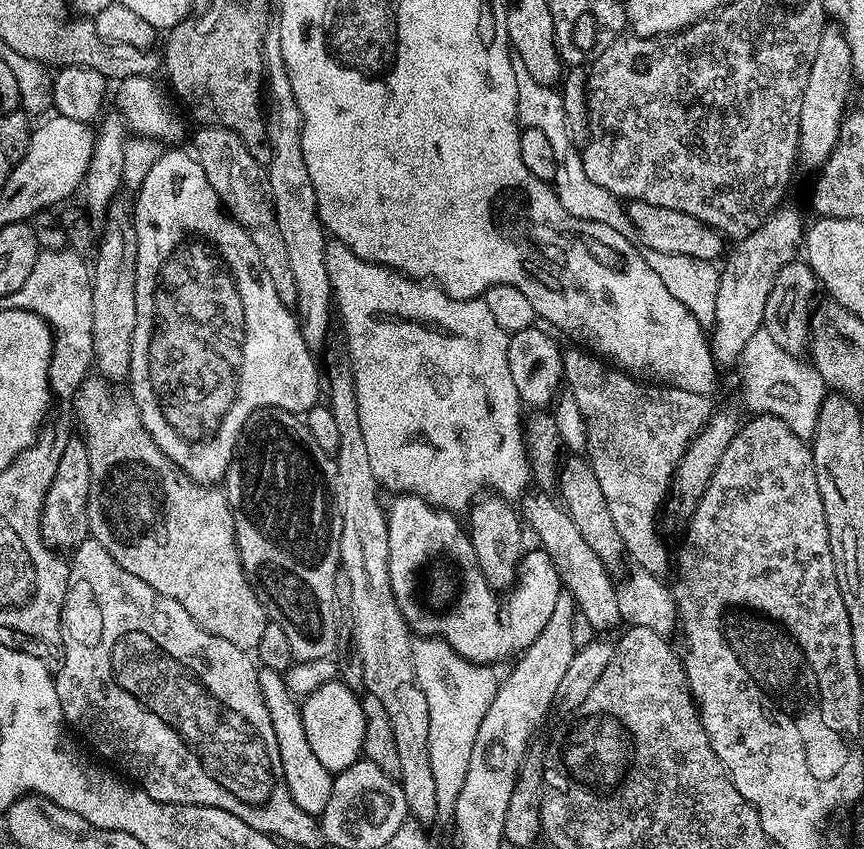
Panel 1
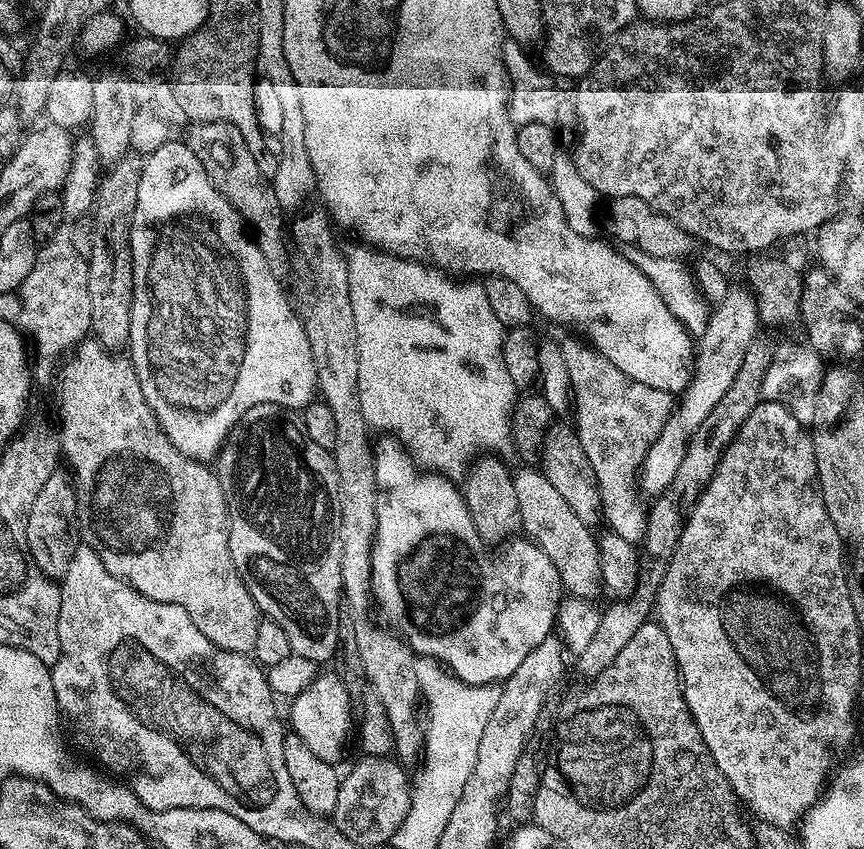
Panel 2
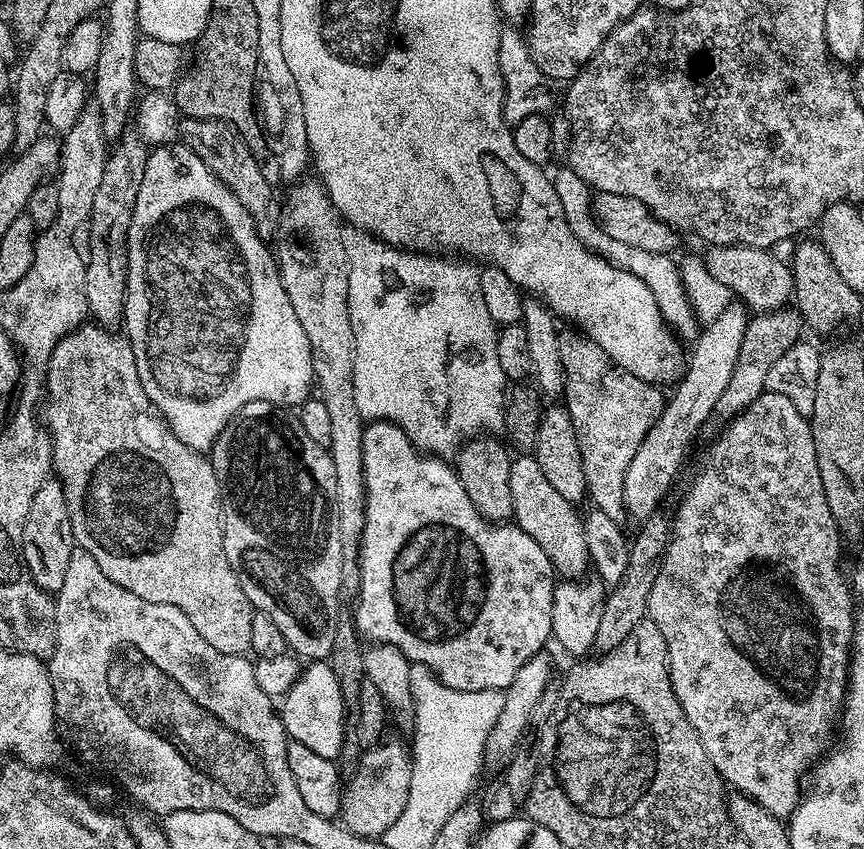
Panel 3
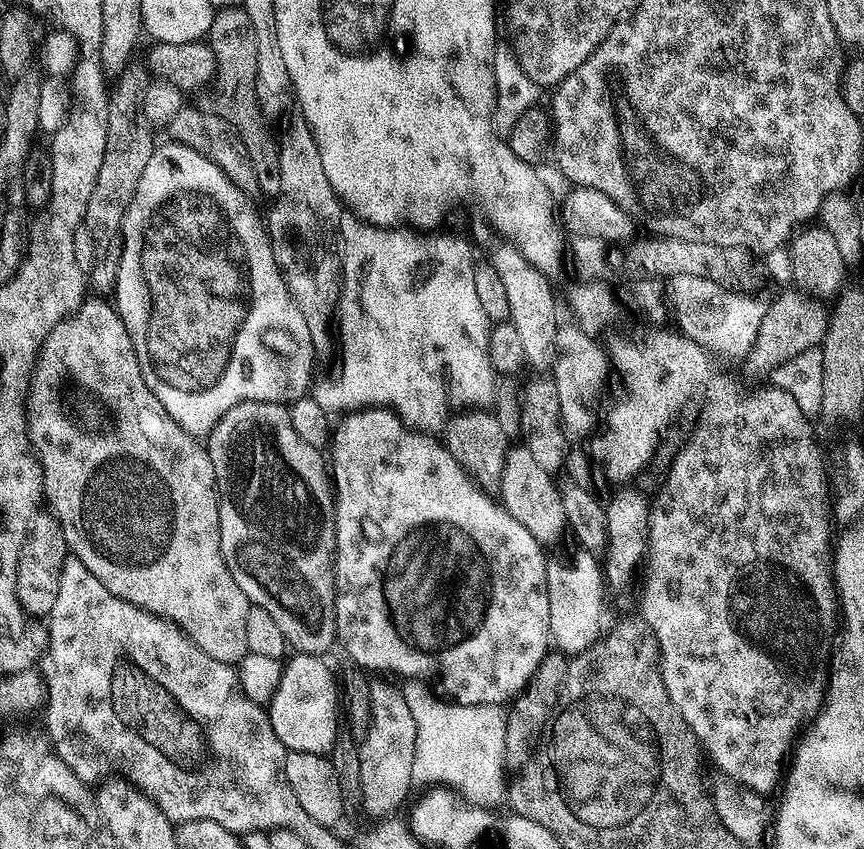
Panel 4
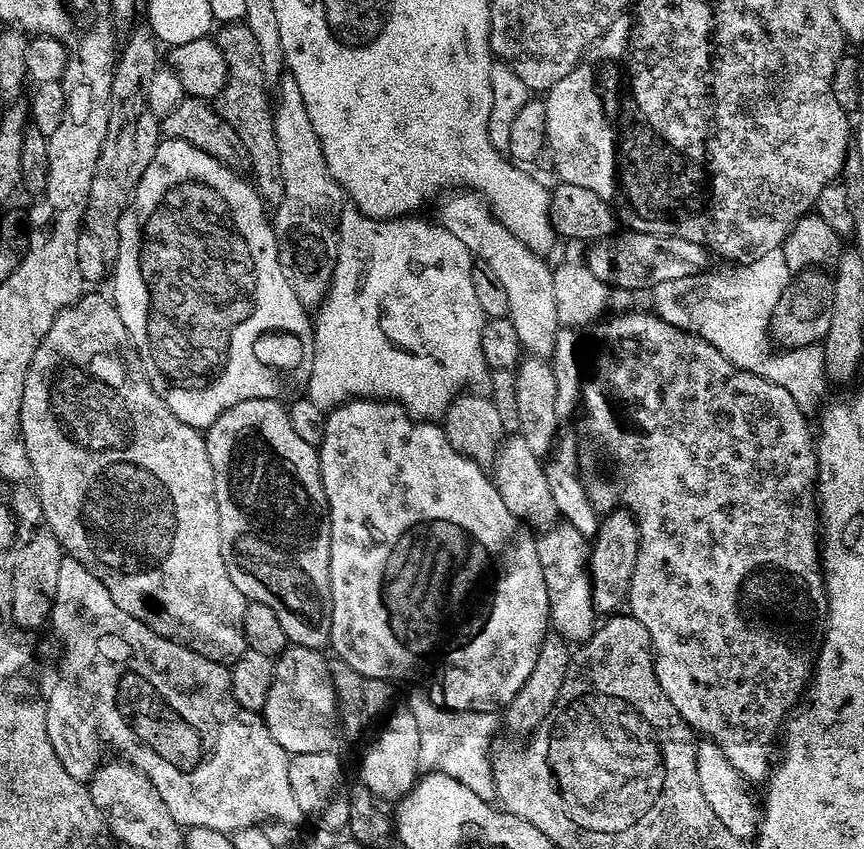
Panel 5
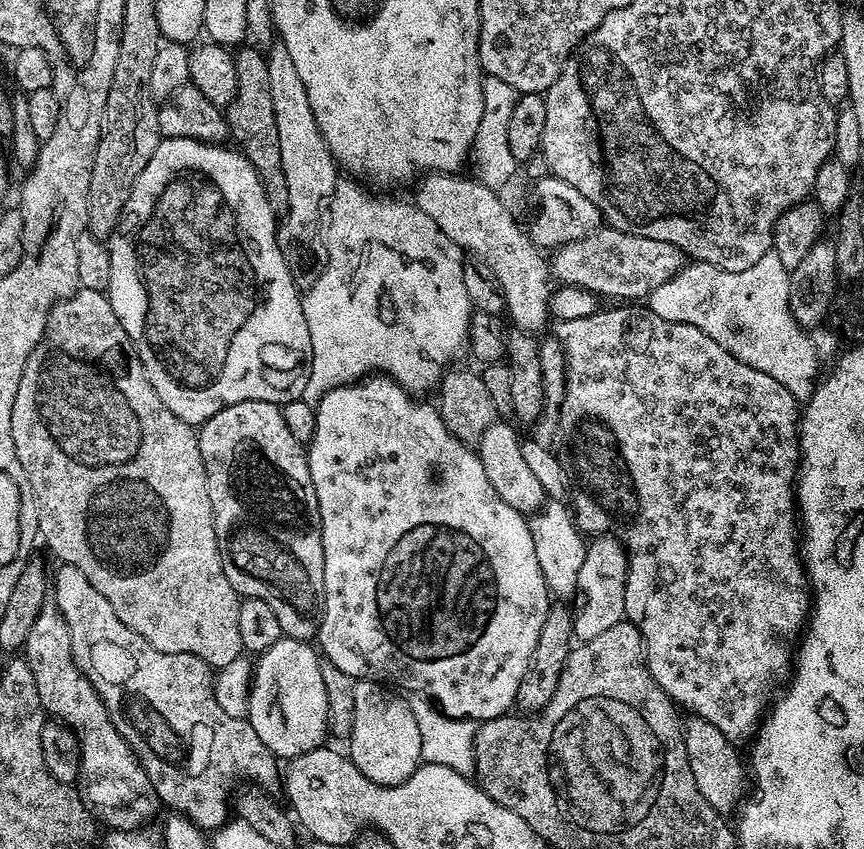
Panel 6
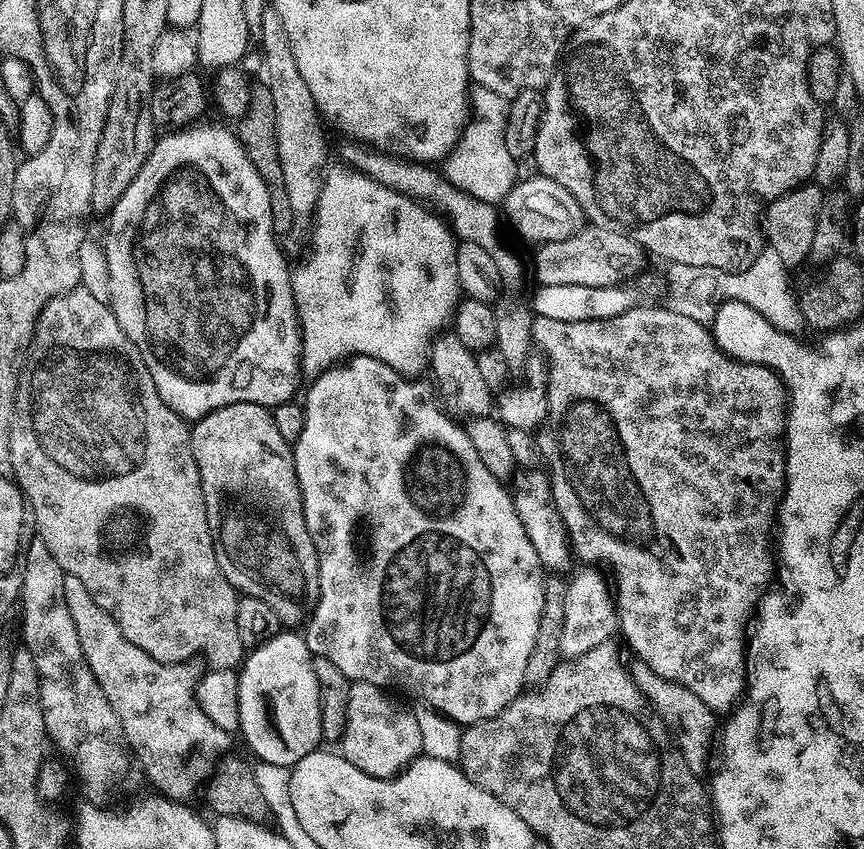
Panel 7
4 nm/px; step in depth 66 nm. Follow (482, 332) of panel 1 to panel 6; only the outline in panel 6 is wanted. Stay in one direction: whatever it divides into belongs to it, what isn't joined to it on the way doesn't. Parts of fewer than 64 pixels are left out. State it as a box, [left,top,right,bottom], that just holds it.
[302,178,474,406]

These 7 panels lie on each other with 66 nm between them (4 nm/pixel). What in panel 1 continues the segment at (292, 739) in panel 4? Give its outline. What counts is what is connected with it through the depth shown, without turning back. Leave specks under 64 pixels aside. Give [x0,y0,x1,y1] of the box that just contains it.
[302,678,366,774]

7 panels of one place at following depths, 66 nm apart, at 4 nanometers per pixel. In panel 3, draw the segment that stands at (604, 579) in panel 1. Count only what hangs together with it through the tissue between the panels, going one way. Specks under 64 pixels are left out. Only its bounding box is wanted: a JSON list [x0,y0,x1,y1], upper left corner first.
[510,454,590,580]

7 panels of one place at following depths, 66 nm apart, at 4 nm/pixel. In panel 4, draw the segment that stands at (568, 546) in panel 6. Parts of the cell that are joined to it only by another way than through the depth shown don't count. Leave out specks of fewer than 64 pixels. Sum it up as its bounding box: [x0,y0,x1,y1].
[546,551,614,658]

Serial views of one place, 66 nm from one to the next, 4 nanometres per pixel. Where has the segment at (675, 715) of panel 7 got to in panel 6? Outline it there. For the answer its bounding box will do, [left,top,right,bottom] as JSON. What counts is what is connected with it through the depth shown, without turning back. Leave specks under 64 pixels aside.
[682,715,746,814]

